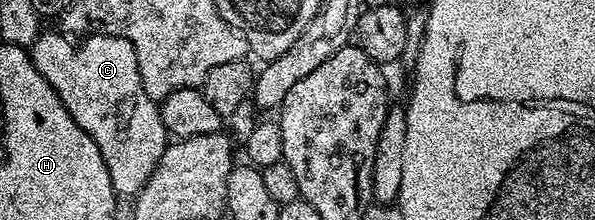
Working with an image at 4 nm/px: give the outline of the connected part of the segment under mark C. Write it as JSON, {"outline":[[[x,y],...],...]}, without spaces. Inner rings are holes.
{"outline":[[[41,31],[31,44],[31,56],[35,67],[39,67],[39,75],[43,75],[43,79],[47,79],[51,87],[55,87],[71,119],[75,119],[81,130],[91,135],[95,147],[99,147],[103,163],[107,163],[107,171],[113,180],[113,192],[118,198],[133,199],[145,186],[159,159],[165,153],[167,134],[158,102],[151,100],[147,91],[143,91],[143,79],[139,75],[139,63],[135,59],[135,47],[131,47],[126,37],[114,37],[100,31],[92,35],[94,37],[89,37],[76,45],[61,33]]]}

